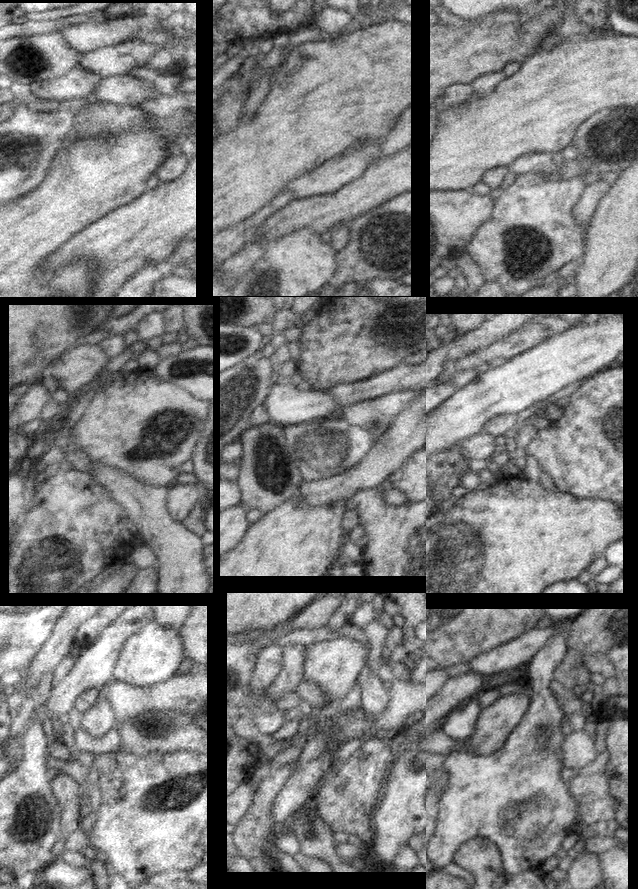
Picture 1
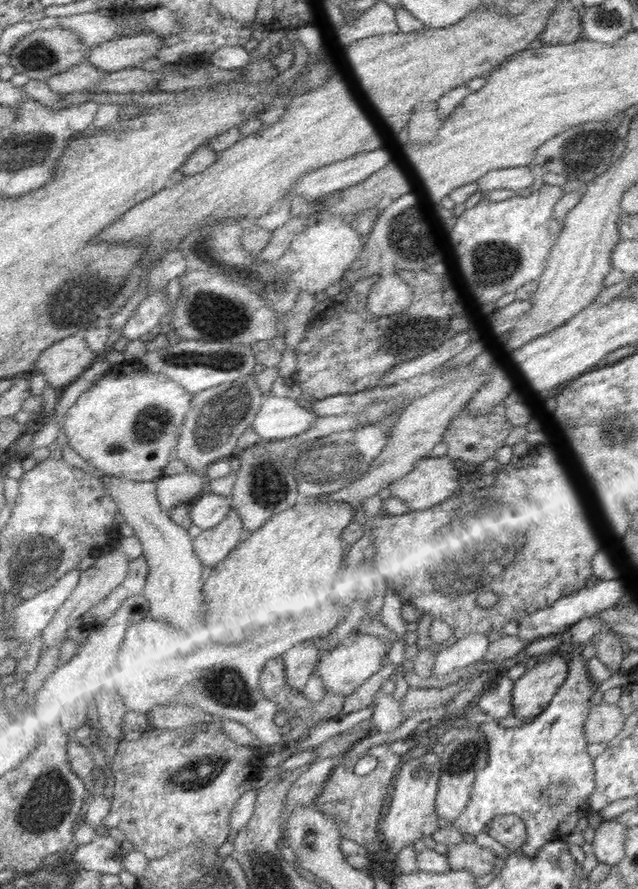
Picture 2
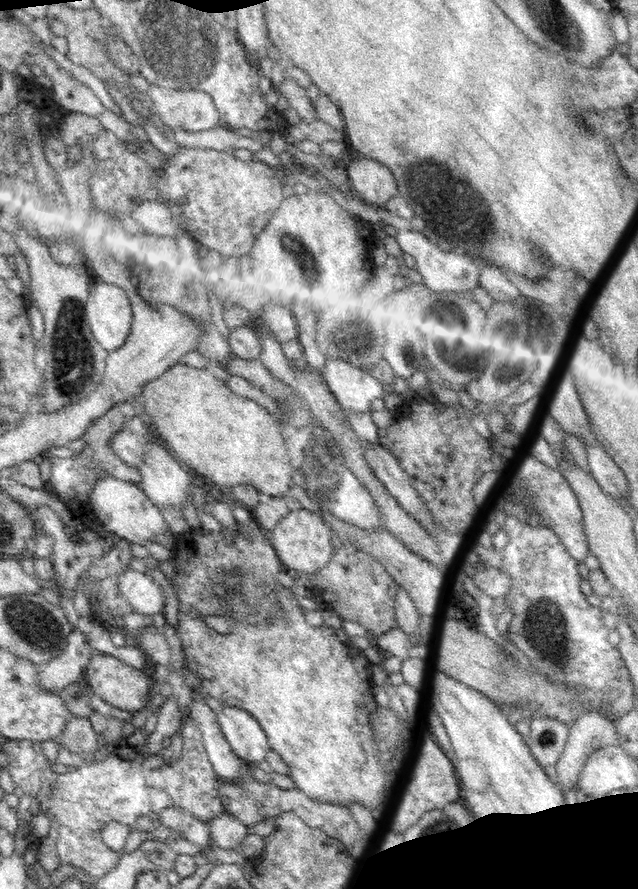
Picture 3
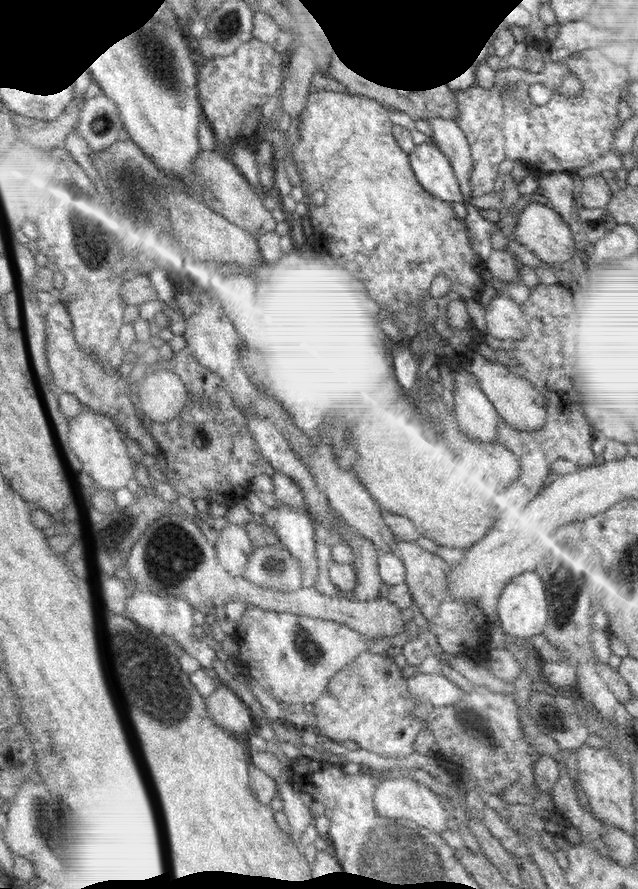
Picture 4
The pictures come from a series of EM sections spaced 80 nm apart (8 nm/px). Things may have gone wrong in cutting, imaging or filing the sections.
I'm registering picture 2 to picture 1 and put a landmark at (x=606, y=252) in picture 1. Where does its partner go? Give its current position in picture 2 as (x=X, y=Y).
(x=576, y=265)

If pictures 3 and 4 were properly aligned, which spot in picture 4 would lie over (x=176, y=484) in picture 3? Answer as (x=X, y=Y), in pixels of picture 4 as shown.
(x=469, y=426)

